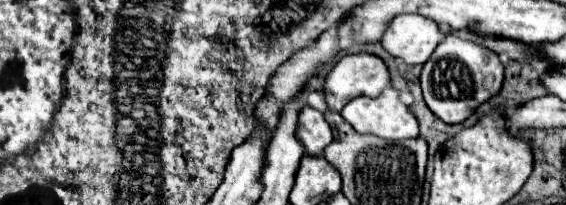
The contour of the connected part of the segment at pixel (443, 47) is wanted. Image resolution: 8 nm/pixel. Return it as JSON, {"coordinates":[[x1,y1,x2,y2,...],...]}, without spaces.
{"coordinates":[[446,37,440,41,420,75,426,105,444,123,462,123,468,119,482,103,500,93,502,81,504,65,498,55,488,53,488,49,484,49,484,45,476,45,476,41,460,41,460,37]]}

